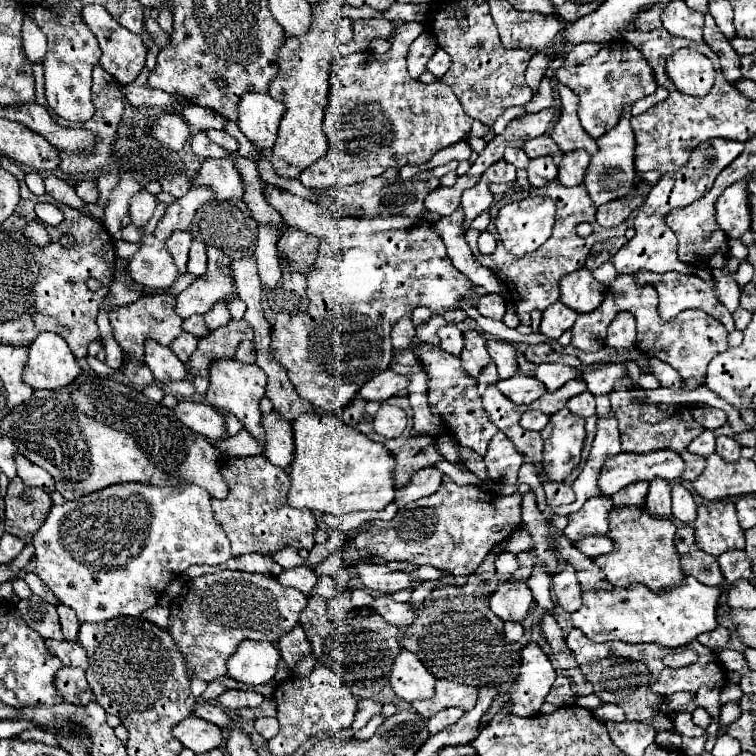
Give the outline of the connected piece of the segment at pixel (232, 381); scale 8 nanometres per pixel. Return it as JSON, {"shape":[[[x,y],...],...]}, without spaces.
{"shape":[[[216,360],[212,364],[212,370],[210,370],[210,388],[206,392],[206,402],[210,406],[214,406],[222,416],[226,416],[228,412],[234,414],[246,432],[250,432],[260,444],[266,442],[266,434],[264,434],[264,428],[260,424],[260,400],[264,398],[266,394],[266,374],[260,366],[256,364],[244,364],[244,362],[238,362],[238,360]]]}

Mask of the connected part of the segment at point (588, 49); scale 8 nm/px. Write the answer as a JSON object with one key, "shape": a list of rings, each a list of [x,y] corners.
{"shape":[[[578,44],[578,46],[574,46],[570,52],[562,54],[562,60],[564,64],[566,64],[566,62],[582,63],[590,58],[590,56],[594,56],[600,48],[602,48],[602,46],[598,46],[598,44]]]}

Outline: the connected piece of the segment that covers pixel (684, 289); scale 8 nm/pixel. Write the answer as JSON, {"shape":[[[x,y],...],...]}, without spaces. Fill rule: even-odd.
{"shape":[[[638,272],[636,276],[638,276],[638,280],[640,280],[642,284],[652,284],[652,286],[656,286],[658,296],[660,296],[658,316],[660,316],[662,320],[670,320],[670,318],[674,318],[676,314],[680,314],[682,310],[688,310],[688,308],[700,308],[700,310],[704,310],[706,314],[710,314],[710,316],[714,316],[716,320],[720,320],[728,332],[734,330],[732,314],[720,304],[718,296],[716,296],[716,290],[714,290],[716,280],[714,280],[714,278],[712,278],[712,280],[702,280],[702,278],[694,276],[694,274],[666,272],[666,274],[660,276],[660,280],[658,280],[658,284],[656,284],[656,274],[652,274],[652,272]]]}

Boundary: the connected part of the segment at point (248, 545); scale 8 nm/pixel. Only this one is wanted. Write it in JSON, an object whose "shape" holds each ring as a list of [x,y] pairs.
{"shape":[[[262,454],[236,460],[222,458],[220,472],[230,488],[230,494],[224,500],[212,500],[212,506],[218,522],[230,538],[232,556],[242,556],[248,552],[270,554],[286,546],[294,546],[296,550],[312,550],[316,518],[312,510],[298,510],[286,502],[290,490],[288,472],[270,464]]]}

